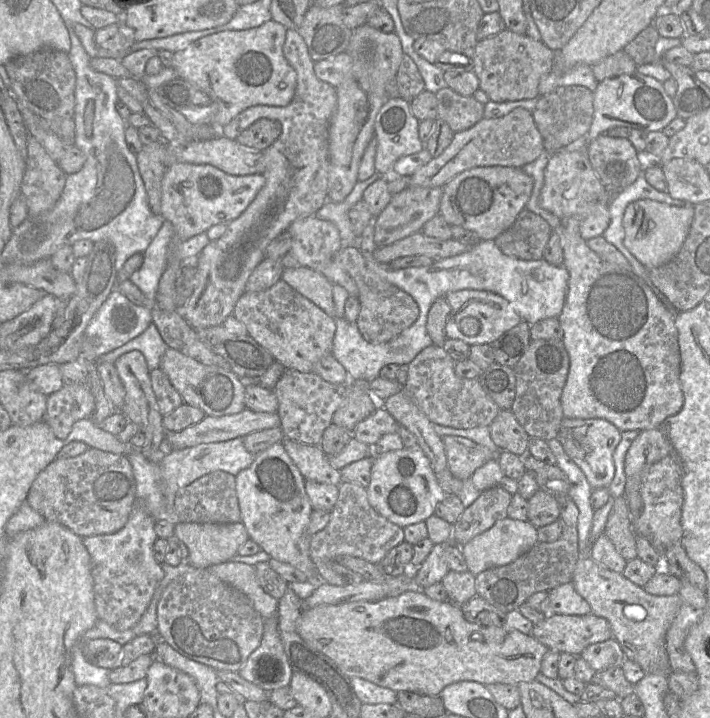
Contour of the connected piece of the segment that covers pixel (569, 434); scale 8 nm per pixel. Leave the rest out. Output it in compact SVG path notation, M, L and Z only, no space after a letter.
M564 418L558 432L558 440L565 453L583 471L593 489L608 488L615 474L613 452L621 440L621 433L622 431L605 419Z

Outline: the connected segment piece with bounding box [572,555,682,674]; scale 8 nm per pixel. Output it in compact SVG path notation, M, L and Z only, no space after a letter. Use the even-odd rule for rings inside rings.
M583 555L578 561L572 583L589 603L591 613L608 621L612 637L619 643L625 659L636 662L646 673L670 673L666 634L682 605L678 593L670 596L651 595L622 573L610 570L589 555Z

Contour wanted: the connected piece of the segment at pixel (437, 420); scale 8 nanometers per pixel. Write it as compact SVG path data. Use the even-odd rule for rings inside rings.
M432 344L424 348L407 365L408 379L403 392L434 424L456 429L489 427L501 409L485 392L478 378L457 376L455 363L442 346Z

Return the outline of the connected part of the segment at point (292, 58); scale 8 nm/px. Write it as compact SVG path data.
M287 29L283 53L297 74L297 87L292 101L285 107L269 105L249 107L219 129L219 133L222 136L236 139L243 130L262 118L277 120L282 126L279 138L263 151L265 162L263 175L266 179L264 187L244 212L227 224L227 230L224 235L220 239L210 242L197 257L195 289L185 305L180 307L182 316L195 330L222 325L228 316L233 315L236 303L245 293L249 276L264 259L264 252L267 246L275 238L287 231L295 220L315 216L317 211L326 202L331 202L328 201L329 127L337 108L337 91L334 86L320 80L315 75L313 69L315 62L312 60L308 47L298 30Z

